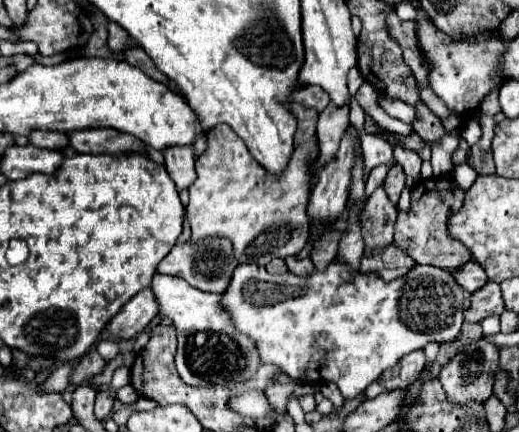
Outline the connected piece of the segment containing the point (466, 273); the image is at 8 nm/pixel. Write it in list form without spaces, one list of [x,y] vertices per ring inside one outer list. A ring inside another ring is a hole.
[[[473,260],[467,262],[461,270],[453,272],[453,276],[455,276],[455,280],[457,280],[465,290],[469,290],[469,292],[475,292],[475,290],[483,288],[483,284],[489,282],[487,274],[483,272],[483,266],[481,266],[481,264],[475,264]]]

